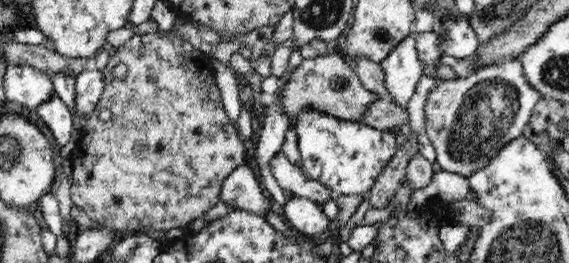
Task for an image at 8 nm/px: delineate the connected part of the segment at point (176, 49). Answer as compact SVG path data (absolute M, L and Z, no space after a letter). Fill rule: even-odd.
M160 29L154 34L135 34L130 41L127 41L125 45L120 47L115 55L110 57L109 63L102 71L105 90L95 110L88 115L88 123L84 130L82 130L82 138L69 155L73 170L70 193L72 203L79 209L83 209L89 218L101 226L115 231L119 229L125 235L146 233L150 229L165 232L170 230L176 231L189 223L191 224L198 217L203 218L213 205L221 201L219 195L221 195L223 181L230 176L236 167L245 164L245 160L243 160L243 157L245 157L245 147L241 139L239 139L236 124L228 119L227 113L224 111L221 90L216 86L215 73L218 70L212 57L192 47L189 42L181 37L176 29ZM119 63L123 63L127 67L127 75L123 77L123 80L115 78L113 74L114 67L117 67Z

